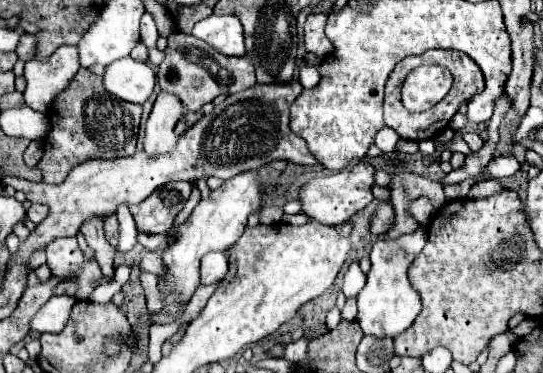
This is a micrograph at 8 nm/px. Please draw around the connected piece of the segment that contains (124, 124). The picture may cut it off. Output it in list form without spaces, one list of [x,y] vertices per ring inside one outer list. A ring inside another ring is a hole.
[[[80,69],[68,89],[64,89],[52,103],[48,113],[50,131],[42,139],[44,155],[38,163],[46,183],[62,183],[76,165],[88,159],[116,159],[128,157],[136,149],[138,125],[142,105],[134,105],[110,95],[102,87],[102,79],[88,69]]]

